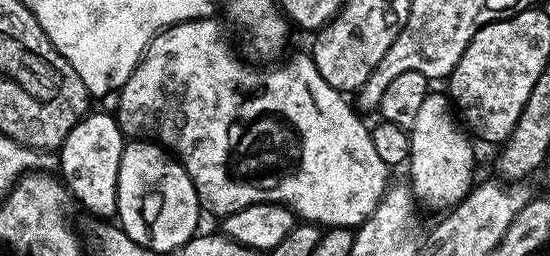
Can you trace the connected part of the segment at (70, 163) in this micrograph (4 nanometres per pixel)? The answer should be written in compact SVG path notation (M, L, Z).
M88 112L75 124L57 152L58 172L67 186L68 193L95 216L95 219L111 219L119 207L119 168L125 144L125 135L119 130L119 122L107 113Z

